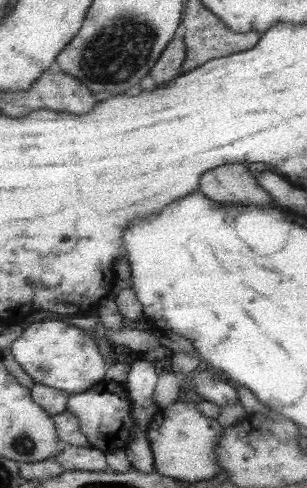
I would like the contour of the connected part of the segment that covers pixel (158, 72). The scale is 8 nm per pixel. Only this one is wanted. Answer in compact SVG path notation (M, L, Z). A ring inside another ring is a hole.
M181 23L180 28L176 32L177 38L173 39L168 49L161 55L159 62L156 62L156 65L153 67L151 77L154 79L157 88L169 84L169 82L183 74L181 68L184 67L185 52L188 49L184 40L185 35L186 28Z

